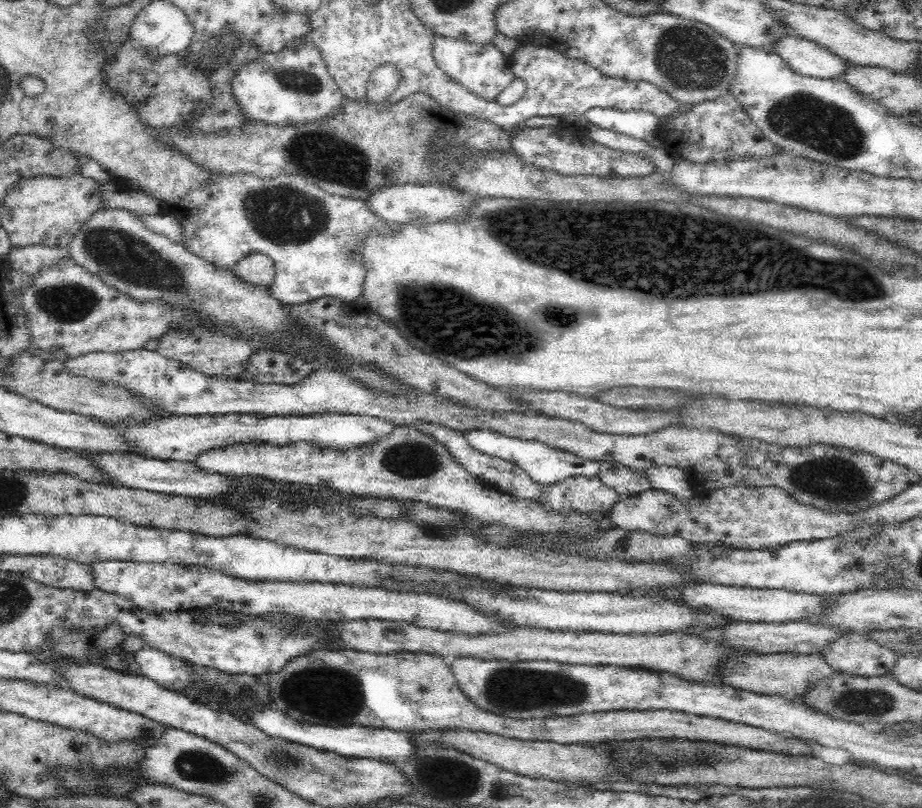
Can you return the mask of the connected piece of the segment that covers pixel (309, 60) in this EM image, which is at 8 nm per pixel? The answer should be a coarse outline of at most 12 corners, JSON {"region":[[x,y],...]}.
{"region":[[307,44],[244,64],[232,91],[252,122],[332,118],[346,98]]}

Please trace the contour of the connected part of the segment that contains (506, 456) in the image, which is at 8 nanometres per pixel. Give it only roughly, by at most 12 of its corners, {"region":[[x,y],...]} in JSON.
{"region":[[489,429],[464,434],[478,452],[501,458],[534,482],[593,477],[599,462]]}

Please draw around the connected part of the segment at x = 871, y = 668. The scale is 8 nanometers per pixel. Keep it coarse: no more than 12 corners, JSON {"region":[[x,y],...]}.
{"region":[[856,631],[820,653],[837,672],[890,676],[898,656]]}

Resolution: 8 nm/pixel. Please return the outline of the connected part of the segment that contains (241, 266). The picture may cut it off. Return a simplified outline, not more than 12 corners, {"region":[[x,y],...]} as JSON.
{"region":[[260,251],[243,256],[232,269],[247,283],[271,286],[274,261]]}

